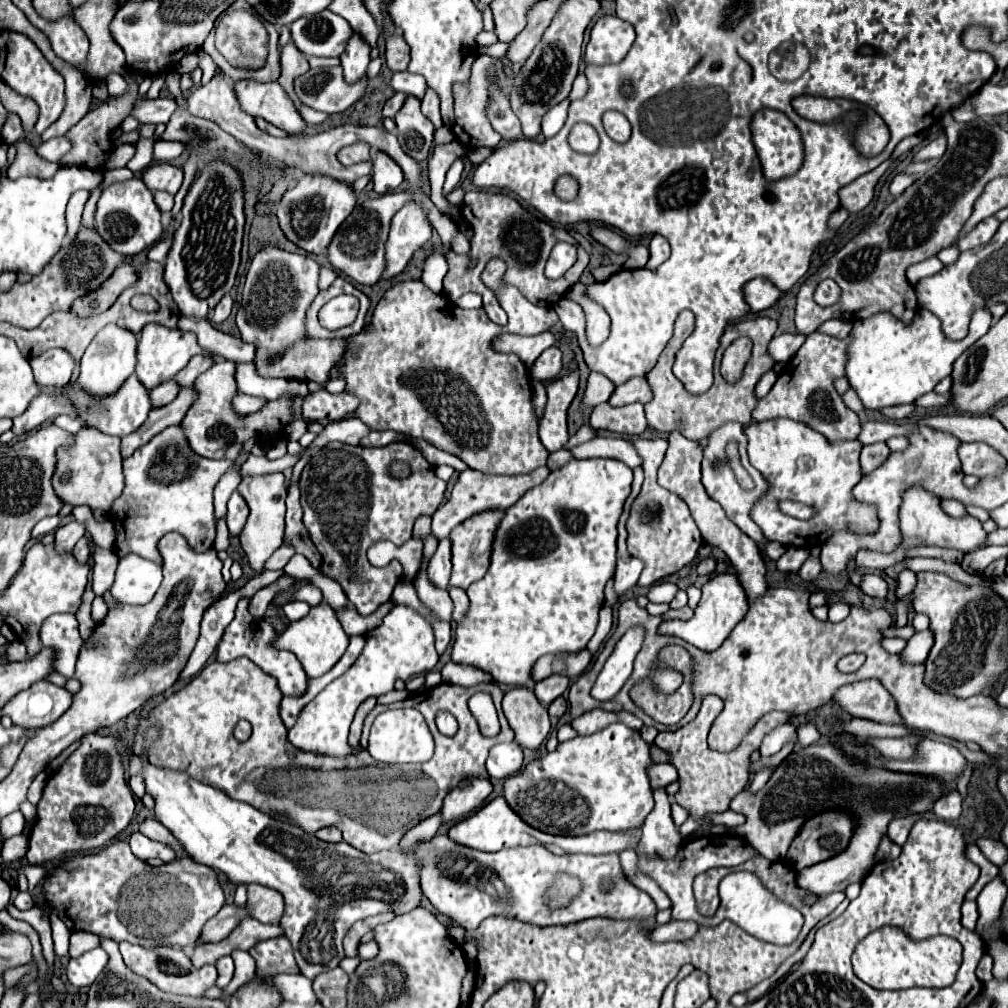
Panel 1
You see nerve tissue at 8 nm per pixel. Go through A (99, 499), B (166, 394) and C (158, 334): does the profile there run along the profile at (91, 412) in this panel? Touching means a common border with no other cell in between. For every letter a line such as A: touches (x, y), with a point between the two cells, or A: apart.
A: touches (102, 432)
B: touches (149, 399)
C: touches (140, 381)

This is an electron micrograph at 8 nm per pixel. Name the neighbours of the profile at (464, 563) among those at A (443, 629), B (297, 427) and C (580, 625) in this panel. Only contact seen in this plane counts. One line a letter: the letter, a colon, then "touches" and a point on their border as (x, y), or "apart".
A: apart
B: apart
C: touches (491, 551)

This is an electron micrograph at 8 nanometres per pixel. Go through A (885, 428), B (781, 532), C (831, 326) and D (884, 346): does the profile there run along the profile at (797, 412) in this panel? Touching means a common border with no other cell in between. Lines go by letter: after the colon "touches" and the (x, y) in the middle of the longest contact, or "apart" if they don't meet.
A: touches (861, 429)
B: touches (805, 424)
C: touches (831, 335)
D: touches (845, 357)

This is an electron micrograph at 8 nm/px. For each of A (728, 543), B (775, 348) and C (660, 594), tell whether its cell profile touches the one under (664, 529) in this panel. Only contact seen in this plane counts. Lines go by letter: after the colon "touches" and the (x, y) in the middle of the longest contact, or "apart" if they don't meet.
A: touches (677, 494)
B: apart
C: touches (654, 583)

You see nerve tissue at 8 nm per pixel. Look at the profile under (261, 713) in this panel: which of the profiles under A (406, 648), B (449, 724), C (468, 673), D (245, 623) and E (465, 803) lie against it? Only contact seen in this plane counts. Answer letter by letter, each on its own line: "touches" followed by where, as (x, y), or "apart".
A: touches (317, 754)
B: touches (450, 714)
C: touches (467, 686)
D: touches (257, 667)
E: touches (459, 785)

